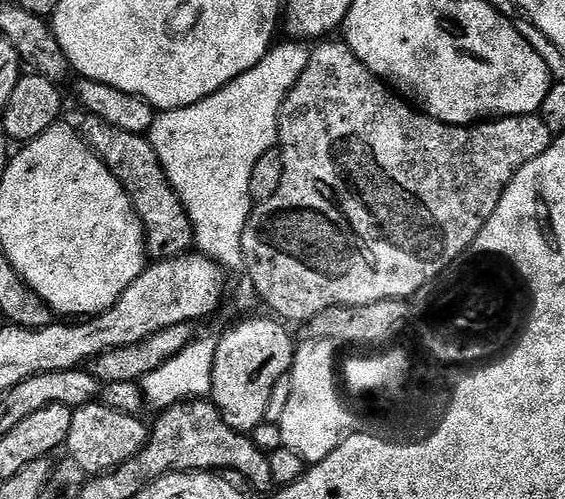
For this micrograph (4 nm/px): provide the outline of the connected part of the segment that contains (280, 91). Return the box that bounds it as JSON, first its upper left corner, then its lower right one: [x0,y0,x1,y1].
[147,40,310,268]

